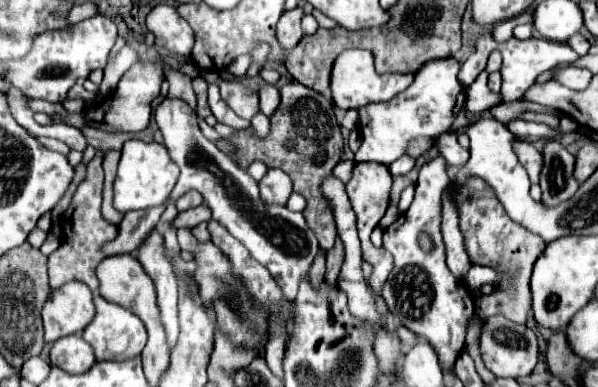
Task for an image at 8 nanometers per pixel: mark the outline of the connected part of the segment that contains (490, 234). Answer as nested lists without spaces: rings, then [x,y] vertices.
[[[469,177],[463,185],[451,183],[447,193],[451,195],[459,211],[459,229],[465,239],[465,251],[469,255],[469,261],[493,267],[503,273],[501,285],[495,287],[491,295],[477,299],[475,309],[479,317],[487,319],[491,315],[503,315],[515,323],[525,323],[531,309],[531,271],[547,243],[539,235],[527,231],[523,225],[511,221],[491,185],[487,185],[483,179]]]

